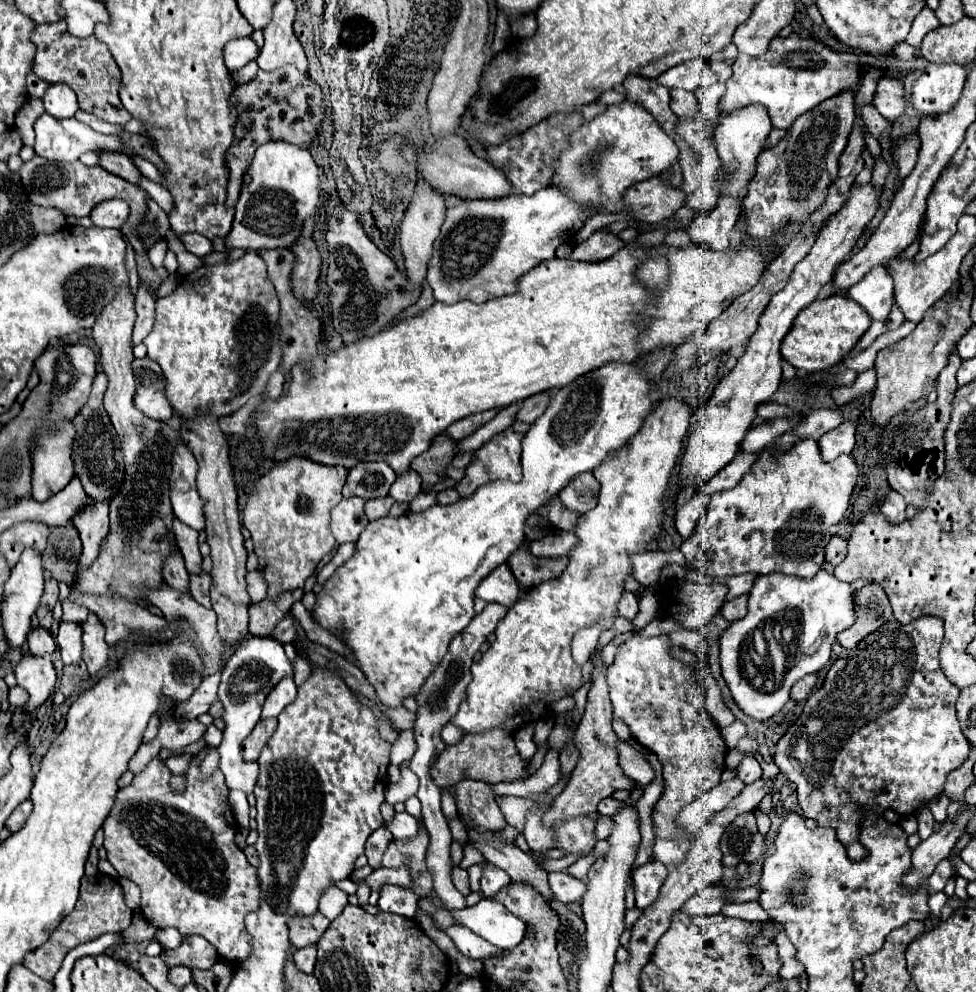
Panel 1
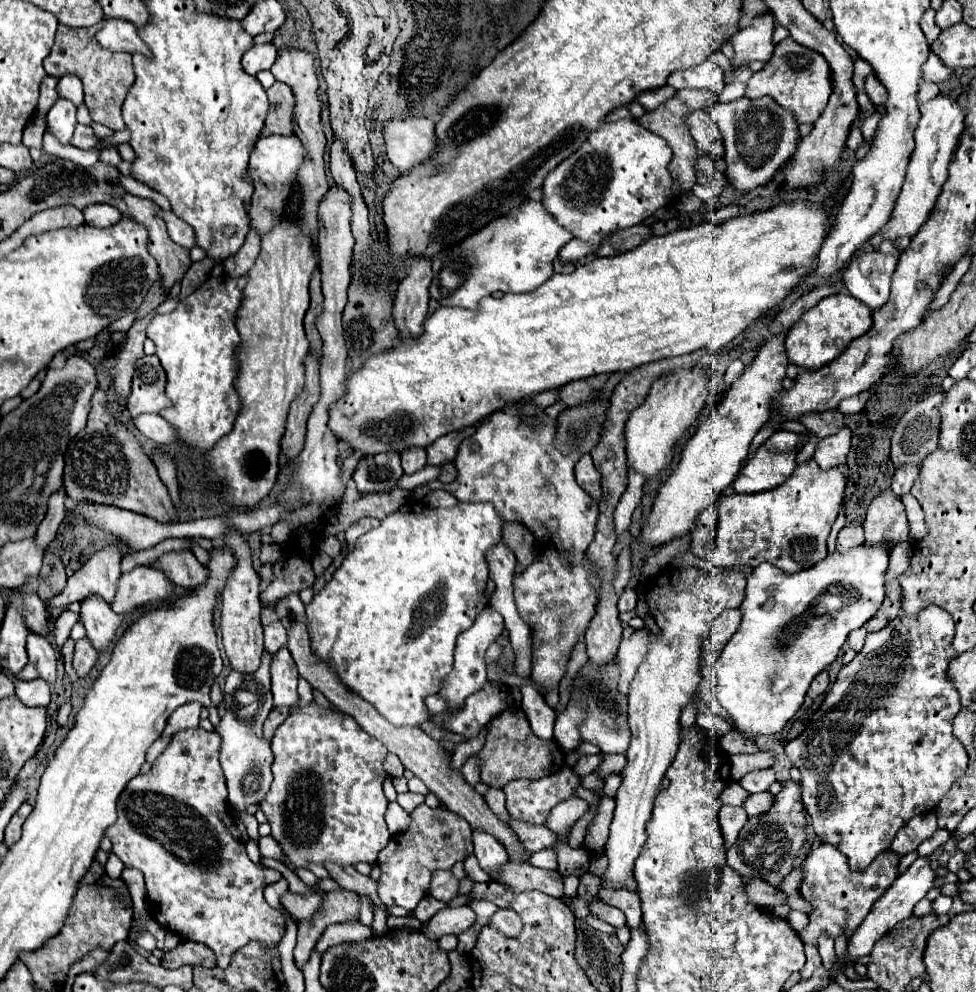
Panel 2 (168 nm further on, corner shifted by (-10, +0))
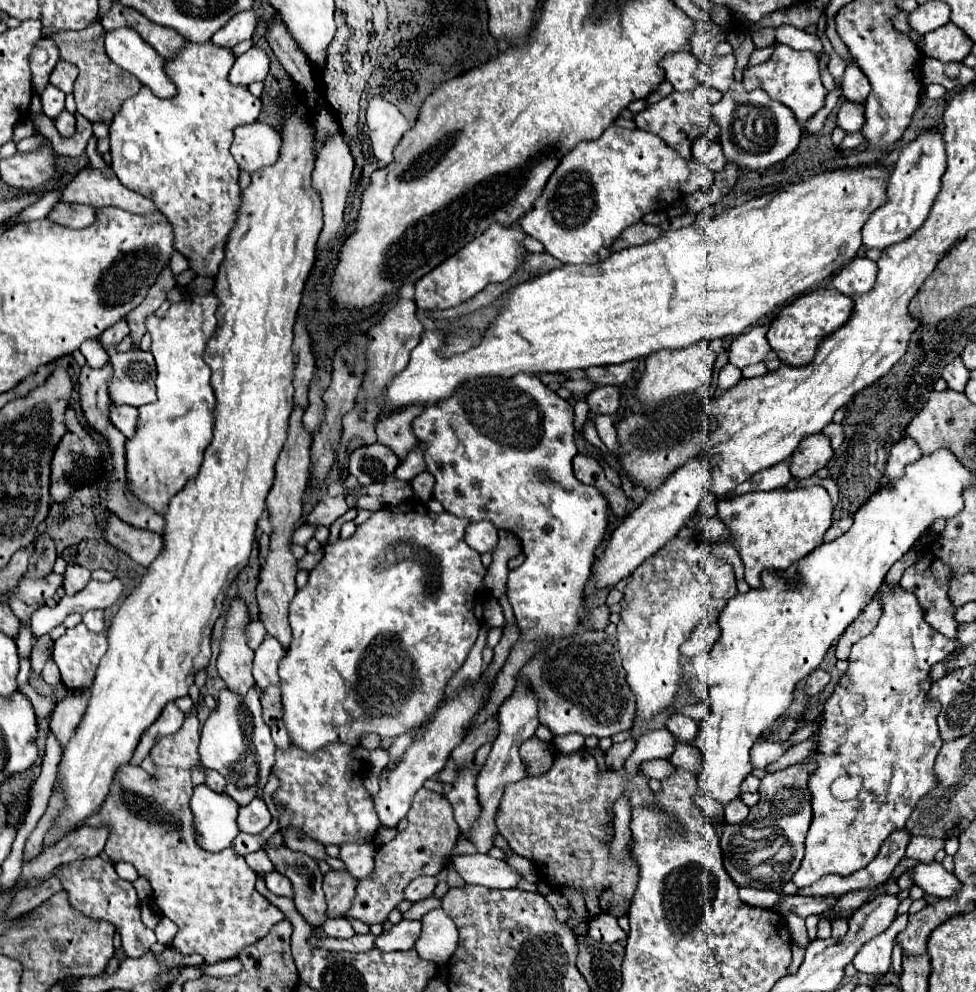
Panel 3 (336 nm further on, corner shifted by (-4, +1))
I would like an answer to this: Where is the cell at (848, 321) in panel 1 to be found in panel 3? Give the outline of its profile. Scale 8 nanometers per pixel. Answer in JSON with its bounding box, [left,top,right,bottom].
[767,289,855,367]

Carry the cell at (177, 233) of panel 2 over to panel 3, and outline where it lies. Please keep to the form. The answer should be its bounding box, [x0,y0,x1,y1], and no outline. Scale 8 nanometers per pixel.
[59,167,159,215]

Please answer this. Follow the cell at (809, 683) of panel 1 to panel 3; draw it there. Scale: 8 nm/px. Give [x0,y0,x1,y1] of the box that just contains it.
[805,669,829,695]

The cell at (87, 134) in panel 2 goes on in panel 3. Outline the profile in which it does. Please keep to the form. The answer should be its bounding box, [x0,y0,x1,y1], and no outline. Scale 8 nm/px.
[55,111,75,137]

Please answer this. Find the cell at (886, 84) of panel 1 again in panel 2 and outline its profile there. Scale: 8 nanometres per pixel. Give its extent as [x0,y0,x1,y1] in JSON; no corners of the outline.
[865,74,887,104]

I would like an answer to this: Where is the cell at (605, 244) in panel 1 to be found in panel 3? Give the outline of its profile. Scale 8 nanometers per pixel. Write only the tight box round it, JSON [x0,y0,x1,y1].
[611,221,661,251]

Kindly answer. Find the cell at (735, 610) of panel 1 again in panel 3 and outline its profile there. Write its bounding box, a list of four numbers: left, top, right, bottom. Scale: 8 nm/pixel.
[681,623,719,657]

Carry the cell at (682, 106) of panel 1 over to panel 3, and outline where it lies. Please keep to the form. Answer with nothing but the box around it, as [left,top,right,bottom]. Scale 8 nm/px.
[693,137,727,173]

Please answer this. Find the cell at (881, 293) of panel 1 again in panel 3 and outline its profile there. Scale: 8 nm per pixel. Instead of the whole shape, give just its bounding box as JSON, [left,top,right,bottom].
[833,257,879,295]

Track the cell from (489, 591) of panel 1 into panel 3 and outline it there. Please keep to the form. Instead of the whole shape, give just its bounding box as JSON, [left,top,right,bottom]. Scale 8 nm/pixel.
[465,521,499,555]

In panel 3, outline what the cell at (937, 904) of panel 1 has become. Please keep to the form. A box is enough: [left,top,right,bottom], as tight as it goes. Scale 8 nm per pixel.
[853,913,908,975]

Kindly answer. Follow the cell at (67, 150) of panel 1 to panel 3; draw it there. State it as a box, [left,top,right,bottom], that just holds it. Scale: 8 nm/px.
[41,85,65,119]

